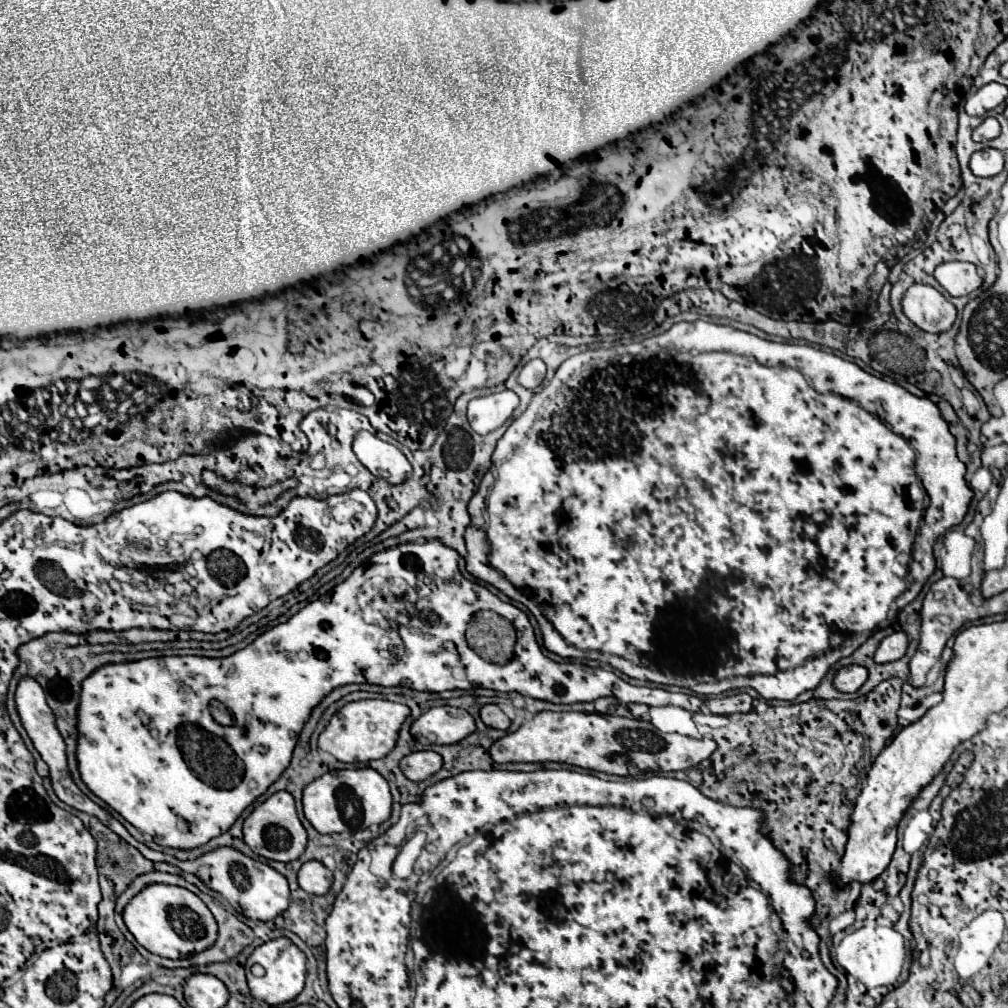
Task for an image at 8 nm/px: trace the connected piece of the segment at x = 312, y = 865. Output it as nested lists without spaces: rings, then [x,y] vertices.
[[[316,860],[302,864],[302,868],[298,872],[300,888],[306,890],[308,894],[314,894],[314,896],[328,894],[332,882],[334,882],[332,872],[322,862],[316,862]]]

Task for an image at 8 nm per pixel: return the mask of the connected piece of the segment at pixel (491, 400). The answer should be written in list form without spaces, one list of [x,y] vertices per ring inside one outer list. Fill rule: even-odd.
[[[504,390],[498,394],[474,398],[468,404],[468,422],[474,432],[486,436],[500,428],[512,412],[518,408],[520,400],[512,390]]]

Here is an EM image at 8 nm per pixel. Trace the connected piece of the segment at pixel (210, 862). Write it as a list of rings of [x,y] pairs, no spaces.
[[[114,818],[114,828],[112,828],[120,838],[124,838],[130,846],[138,848],[148,860],[152,862],[168,862],[168,864],[174,864],[178,866],[180,870],[184,872],[190,872],[194,876],[198,876],[210,890],[216,890],[220,892],[236,912],[240,912],[242,916],[250,918],[250,920],[262,920],[262,922],[268,922],[268,920],[274,920],[276,916],[280,916],[286,908],[288,908],[288,900],[290,900],[290,888],[288,888],[288,880],[276,872],[274,868],[270,868],[268,864],[260,864],[248,856],[244,856],[242,852],[234,850],[234,848],[216,848],[196,860],[190,860],[190,862],[182,862],[174,856],[168,856],[168,854],[162,854],[162,852],[156,852],[156,850],[150,850],[148,846],[144,846],[142,842],[134,840],[130,836],[130,832]]]

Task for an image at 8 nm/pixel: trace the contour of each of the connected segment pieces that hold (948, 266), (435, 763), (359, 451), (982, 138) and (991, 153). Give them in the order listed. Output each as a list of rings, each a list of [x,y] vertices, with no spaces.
[[[946,262],[934,272],[934,278],[950,296],[966,296],[978,290],[984,282],[978,268],[970,262]]]
[[[432,750],[412,752],[406,758],[402,758],[400,768],[402,768],[406,778],[420,782],[420,780],[426,780],[428,776],[436,774],[442,768],[442,756],[432,752]]]
[[[360,432],[354,438],[354,454],[376,478],[384,478],[390,484],[402,484],[412,472],[410,462],[396,446],[370,432]]]
[[[986,118],[972,134],[974,142],[988,142],[994,140],[996,136],[1000,136],[1000,124],[996,118]]]
[[[986,148],[986,150],[980,150],[980,152],[972,154],[970,170],[974,172],[974,176],[992,178],[992,176],[1000,174],[1002,168],[1004,168],[1004,154],[1000,150]]]

